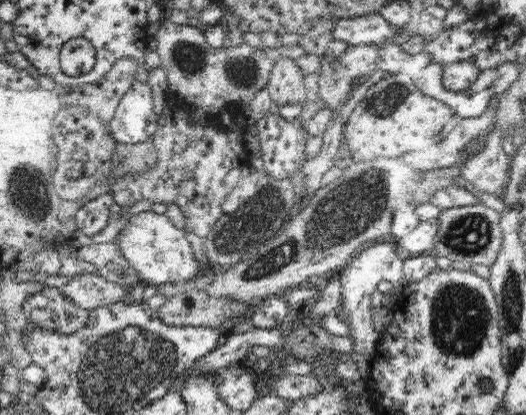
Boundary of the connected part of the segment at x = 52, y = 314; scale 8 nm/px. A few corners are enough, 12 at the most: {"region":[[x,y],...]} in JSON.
{"region":[[58,283],[30,293],[23,313],[32,329],[74,335],[90,311]]}

